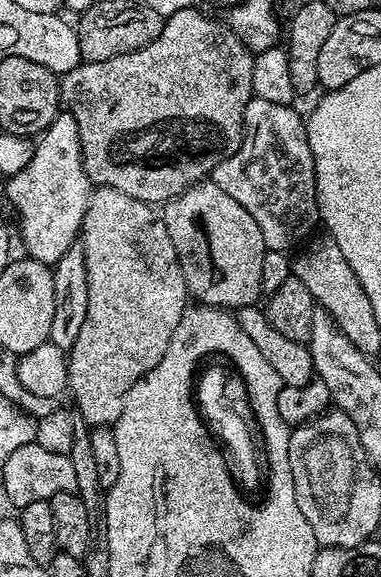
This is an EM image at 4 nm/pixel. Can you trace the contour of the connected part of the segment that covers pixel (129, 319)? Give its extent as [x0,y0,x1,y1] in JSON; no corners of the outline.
[68,186,188,427]

